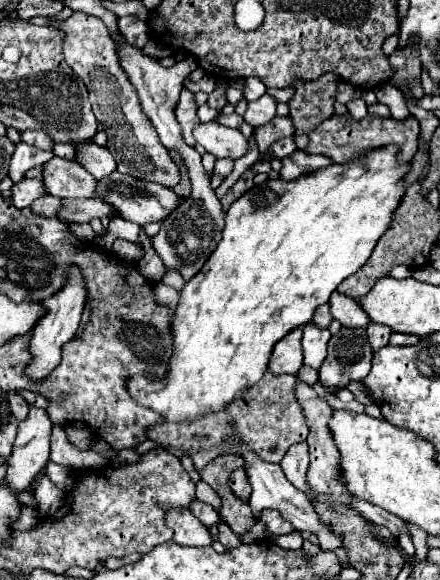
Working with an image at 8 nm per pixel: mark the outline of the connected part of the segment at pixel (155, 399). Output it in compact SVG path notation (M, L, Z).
M395 146L373 148L361 160L331 164L293 182L267 180L233 202L225 216L221 242L201 272L181 290L181 302L171 322L175 354L167 378L155 382L133 376L127 382L129 394L141 406L159 412L165 422L183 422L221 410L225 402L259 382L273 346L291 330L309 324L315 308L327 304L331 292L367 262L377 240L387 232L405 196L403 178L411 170L411 162L403 164L397 156L399 148Z

